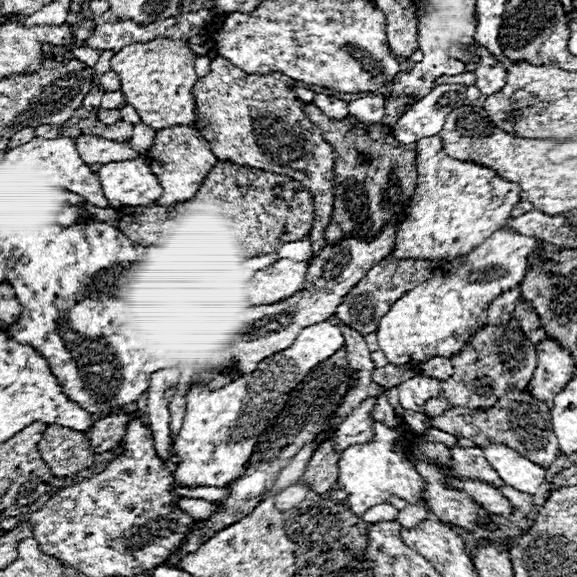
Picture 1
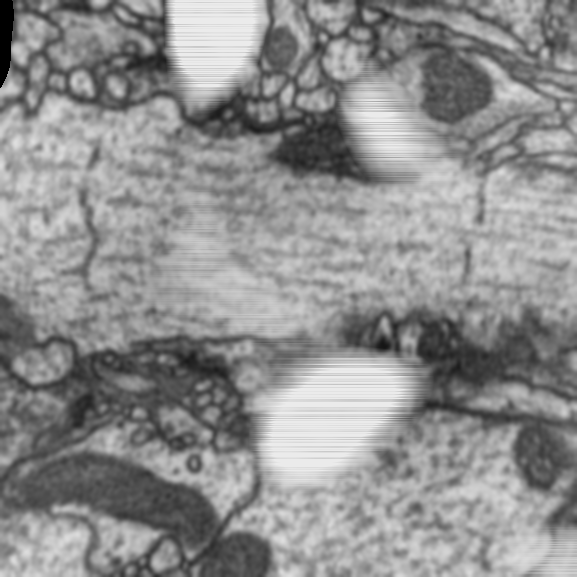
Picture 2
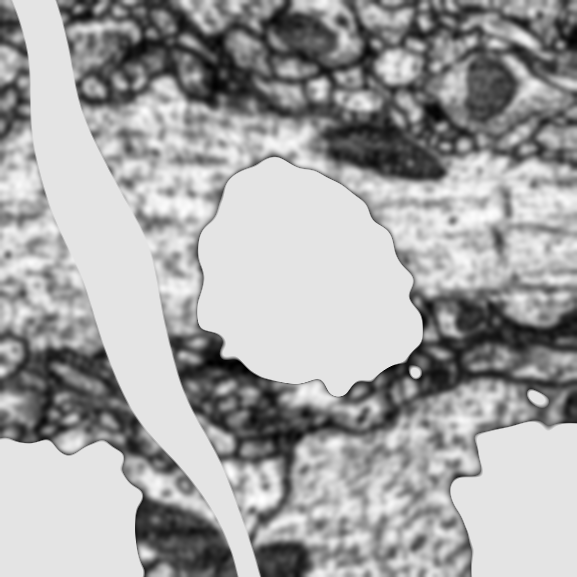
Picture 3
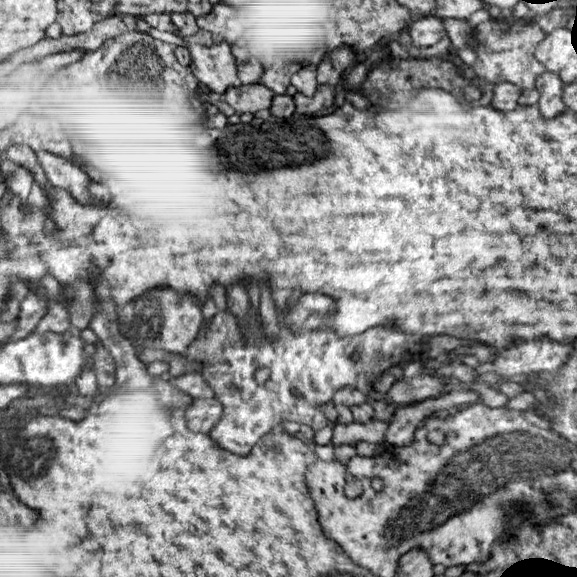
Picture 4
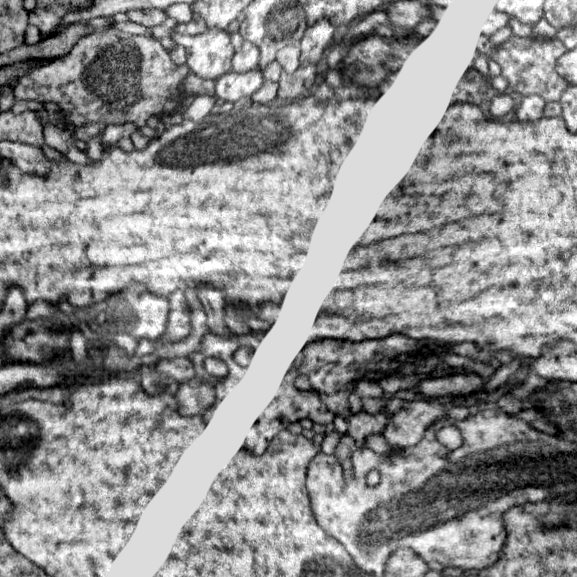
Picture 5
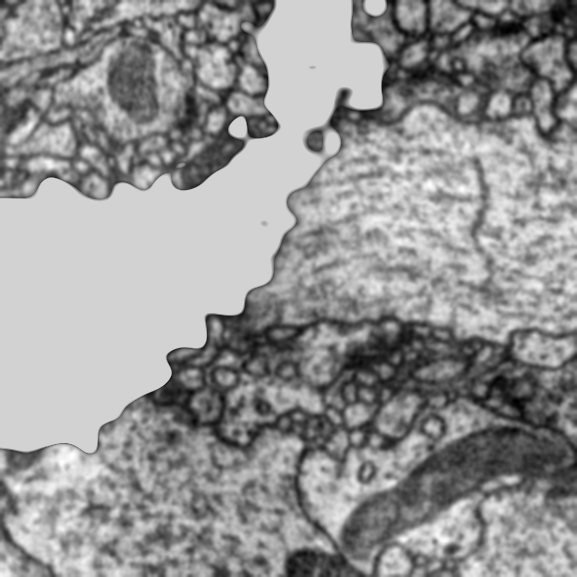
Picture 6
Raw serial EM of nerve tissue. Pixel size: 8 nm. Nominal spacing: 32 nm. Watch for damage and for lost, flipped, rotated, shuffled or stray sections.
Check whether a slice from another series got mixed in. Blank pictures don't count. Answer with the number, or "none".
1

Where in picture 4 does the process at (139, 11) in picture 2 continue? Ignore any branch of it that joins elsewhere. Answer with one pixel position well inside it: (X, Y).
(453, 3)

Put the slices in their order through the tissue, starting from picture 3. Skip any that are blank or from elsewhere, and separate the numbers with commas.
3, 2, 6, 5, 4

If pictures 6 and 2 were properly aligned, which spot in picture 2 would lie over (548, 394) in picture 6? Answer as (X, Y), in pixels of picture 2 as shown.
(36, 418)

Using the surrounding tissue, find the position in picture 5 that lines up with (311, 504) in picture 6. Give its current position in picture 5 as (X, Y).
(321, 509)

